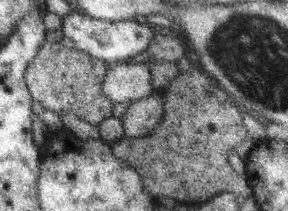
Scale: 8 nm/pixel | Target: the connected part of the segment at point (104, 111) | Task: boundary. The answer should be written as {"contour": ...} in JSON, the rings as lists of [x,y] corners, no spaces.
{"contour":[[[46,39],[36,57],[28,64],[24,78],[30,95],[48,111],[62,117],[73,113],[76,117],[98,126],[112,115],[114,103],[103,95],[101,81],[106,75],[108,62],[92,57],[78,48],[66,48],[60,42]]]}

